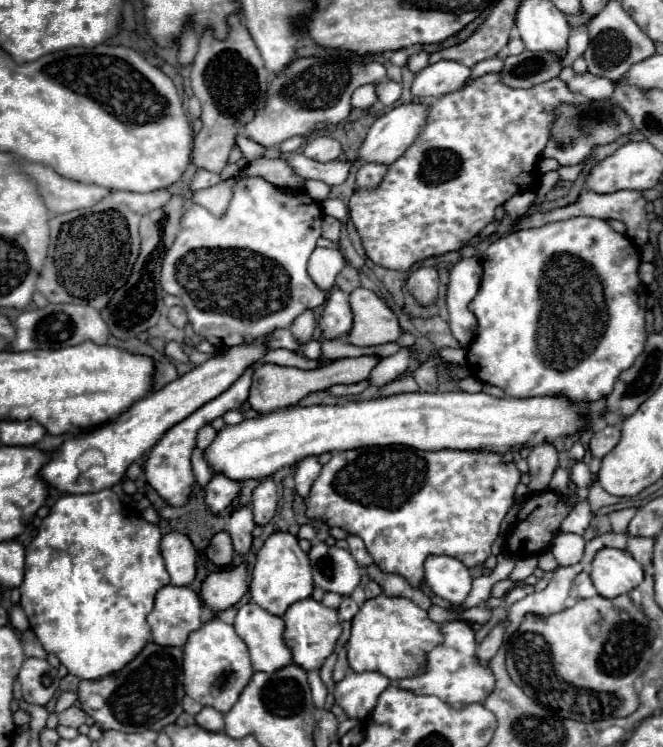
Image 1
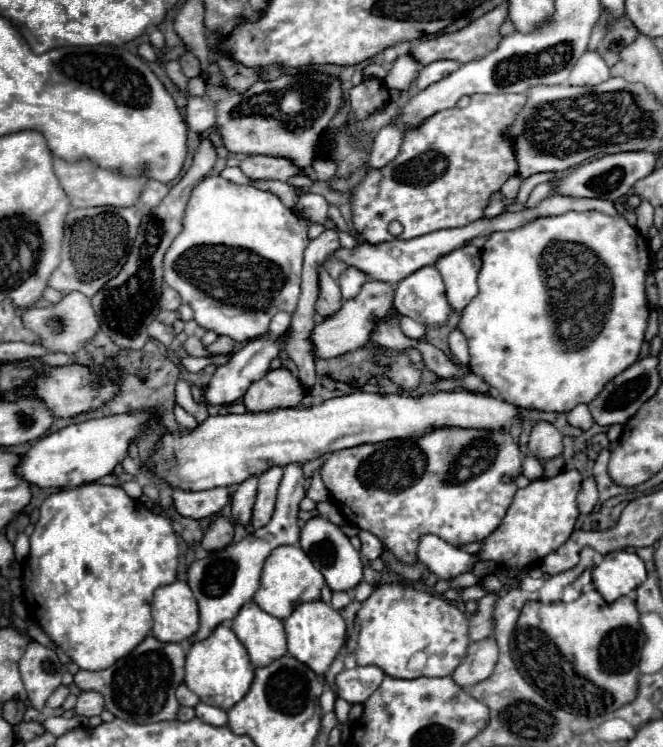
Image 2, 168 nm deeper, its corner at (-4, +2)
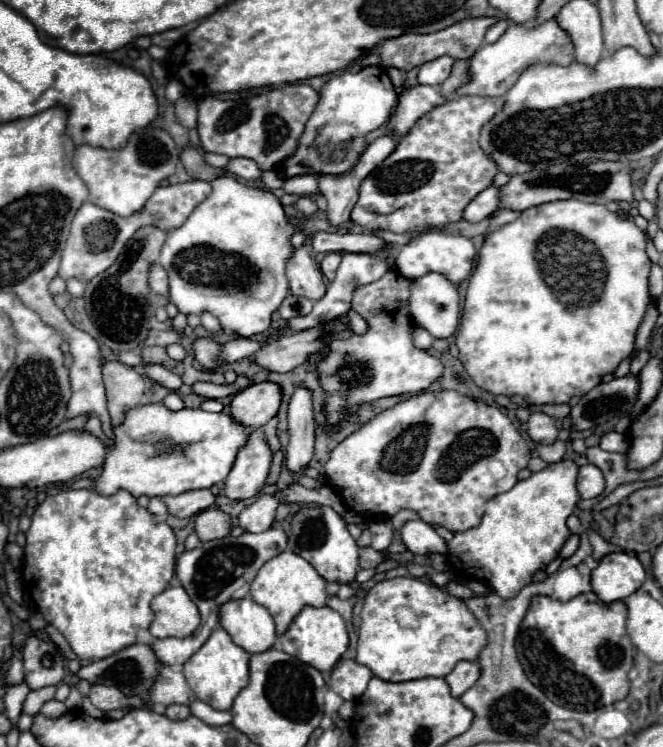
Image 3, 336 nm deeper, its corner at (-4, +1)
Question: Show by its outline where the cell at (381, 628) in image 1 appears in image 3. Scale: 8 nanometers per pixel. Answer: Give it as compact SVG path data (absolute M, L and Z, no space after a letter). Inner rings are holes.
M396 577L388 581L376 583L366 599L362 609L362 625L358 631L358 647L356 647L356 661L366 665L376 677L384 681L412 681L422 677L446 677L458 661L474 661L482 647L486 645L486 633L474 619L474 615L468 611L466 603L462 599L456 599L448 593L444 593L440 587L430 584L427 580L414 577ZM398 607L410 607L416 617L420 619L420 625L416 627L400 627L396 619Z

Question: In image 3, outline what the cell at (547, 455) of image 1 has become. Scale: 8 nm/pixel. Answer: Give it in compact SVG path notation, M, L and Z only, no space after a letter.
M532 413L528 419L528 435L538 445L550 445L558 439L558 427L546 413Z

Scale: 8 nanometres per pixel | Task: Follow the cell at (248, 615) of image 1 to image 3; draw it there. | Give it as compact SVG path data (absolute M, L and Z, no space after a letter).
M252 597L222 605L220 625L228 631L228 635L238 647L252 655L264 653L278 641L272 615L262 605L252 601Z

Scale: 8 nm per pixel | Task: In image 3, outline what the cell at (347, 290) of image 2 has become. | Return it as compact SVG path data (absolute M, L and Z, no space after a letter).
M344 253L342 255L342 263L336 271L336 279L328 283L328 291L326 295L322 297L322 301L316 301L314 303L314 309L310 315L306 317L292 317L286 321L286 327L284 329L278 329L270 339L278 339L282 335L292 335L292 333L300 333L304 329L310 329L314 325L318 325L320 321L328 321L328 319L336 319L336 317L342 317L350 311L350 301L352 301L352 293L362 287L362 285L368 285L368 283L374 283L378 281L386 271L388 271L388 263L392 259L390 257L384 257L384 255L356 255L356 253Z

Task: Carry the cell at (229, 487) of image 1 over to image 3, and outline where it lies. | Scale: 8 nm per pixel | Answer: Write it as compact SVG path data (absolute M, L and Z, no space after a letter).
M200 489L200 491L180 493L180 495L168 495L168 497L162 497L162 501L166 503L170 515L188 519L212 507L216 503L216 495L210 489Z

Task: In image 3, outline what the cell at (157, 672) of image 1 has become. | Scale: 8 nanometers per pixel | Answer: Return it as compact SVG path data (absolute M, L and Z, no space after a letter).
M134 643L122 651L118 651L116 655L108 657L108 659L102 659L102 661L96 661L96 663L88 663L84 667L80 667L80 671L76 673L78 679L86 679L90 683L104 683L108 687L118 687L122 689L124 695L128 697L140 697L142 699L142 705L146 709L150 709L150 691L160 675L160 669L162 669L162 663L158 661L154 649L150 645L142 645L142 643Z

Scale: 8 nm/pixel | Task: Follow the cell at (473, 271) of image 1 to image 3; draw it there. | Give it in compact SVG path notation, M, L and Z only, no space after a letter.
M432 229L412 237L412 241L400 249L396 257L396 267L398 267L398 273L406 279L422 277L430 271L436 271L436 273L442 273L450 283L460 287L474 271L474 257L476 257L476 249L468 237Z

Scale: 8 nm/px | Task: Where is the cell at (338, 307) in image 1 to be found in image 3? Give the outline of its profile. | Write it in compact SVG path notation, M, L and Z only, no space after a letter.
M298 247L290 265L286 269L292 295L304 295L310 301L318 301L326 295L324 275L316 259L308 253L306 247Z

